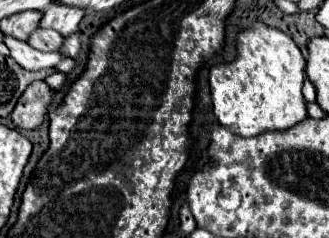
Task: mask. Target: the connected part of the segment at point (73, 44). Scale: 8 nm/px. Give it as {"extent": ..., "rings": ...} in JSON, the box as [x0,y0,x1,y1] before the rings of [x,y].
{"extent":[62,31,80,57],"rings":[[[76,31],[76,33],[72,33],[70,35],[70,39],[66,39],[64,41],[64,45],[62,45],[62,53],[66,55],[66,57],[76,57],[78,53],[80,53],[80,31]]]}

